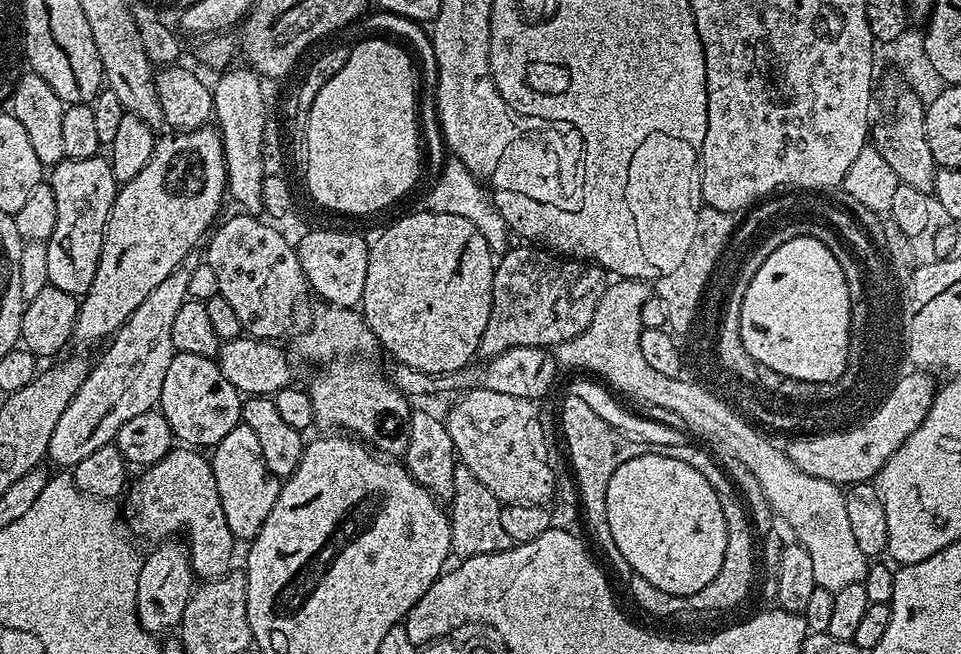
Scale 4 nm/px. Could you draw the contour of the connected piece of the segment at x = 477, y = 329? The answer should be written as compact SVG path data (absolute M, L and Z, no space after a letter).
M412 212L401 220L396 220L380 237L371 241L369 247L369 262L366 269L365 292L362 301L362 315L364 321L370 326L370 330L376 336L376 342L385 353L393 356L396 364L405 364L414 370L422 370L426 374L445 376L451 372L457 372L469 367L477 359L482 342L482 330L486 330L486 321L490 318L490 306L492 305L492 287L494 286L494 253L488 247L486 238L466 218L458 214L442 214L441 212Z

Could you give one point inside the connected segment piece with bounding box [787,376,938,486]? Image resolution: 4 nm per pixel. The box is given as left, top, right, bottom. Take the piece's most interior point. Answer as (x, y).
(860, 456)

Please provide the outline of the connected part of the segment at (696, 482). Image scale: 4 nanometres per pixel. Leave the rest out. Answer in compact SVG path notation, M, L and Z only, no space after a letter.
M662 454L635 456L614 470L610 486L606 486L602 499L603 519L608 520L613 546L632 567L631 571L646 578L650 586L658 586L658 590L666 594L689 596L698 594L702 586L710 586L710 582L718 578L718 570L722 570L726 554L728 519L722 514L718 494L714 494L710 482L706 482L706 478L702 478L694 466L686 466L686 462L678 462L678 458L666 458Z

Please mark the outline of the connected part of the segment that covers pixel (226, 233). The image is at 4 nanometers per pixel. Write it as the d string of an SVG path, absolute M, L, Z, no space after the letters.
M245 212L222 220L207 241L206 262L217 275L218 294L233 307L244 332L273 341L293 326L294 308L308 294L308 285L295 245L275 225L266 223Z

